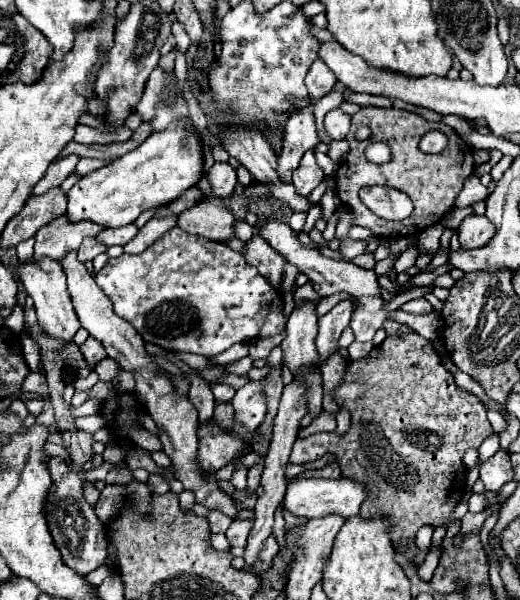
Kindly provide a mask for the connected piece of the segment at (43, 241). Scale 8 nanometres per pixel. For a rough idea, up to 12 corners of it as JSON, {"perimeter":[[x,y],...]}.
{"perimeter":[[64,214],[36,232],[34,256],[60,260],[102,226]]}

